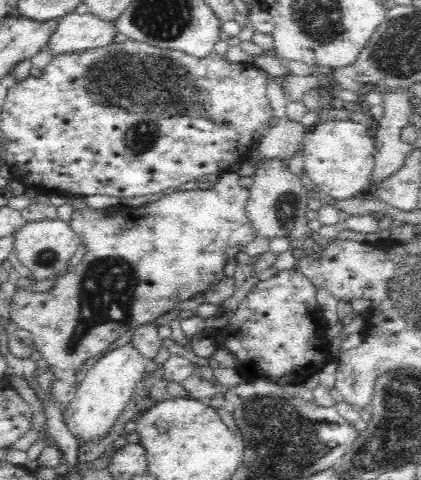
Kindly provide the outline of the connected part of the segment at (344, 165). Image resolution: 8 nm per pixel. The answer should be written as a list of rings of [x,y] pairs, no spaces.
[[[320,118],[308,129],[304,139],[305,175],[334,201],[366,194],[375,152],[376,142],[361,123]]]

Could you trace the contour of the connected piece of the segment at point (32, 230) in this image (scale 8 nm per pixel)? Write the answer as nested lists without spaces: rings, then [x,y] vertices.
[[[59,219],[56,222],[49,222],[48,220],[30,222],[28,226],[22,227],[14,235],[14,252],[22,262],[22,266],[30,270],[30,276],[26,276],[26,280],[43,281],[66,276],[70,260],[76,254],[79,243],[82,242],[72,227]]]

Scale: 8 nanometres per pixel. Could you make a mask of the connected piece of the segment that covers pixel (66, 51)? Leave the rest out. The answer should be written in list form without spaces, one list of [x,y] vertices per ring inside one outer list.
[[[74,12],[57,22],[45,48],[52,54],[52,59],[75,55],[112,43],[115,33],[115,27],[98,21],[90,13]]]

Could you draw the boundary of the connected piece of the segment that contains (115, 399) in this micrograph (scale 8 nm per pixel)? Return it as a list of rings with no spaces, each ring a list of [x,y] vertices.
[[[129,342],[108,350],[96,363],[90,365],[63,414],[70,433],[75,434],[80,443],[104,437],[117,422],[117,417],[128,404],[128,400],[135,397],[137,384],[145,377],[145,364],[146,360],[141,352]]]

